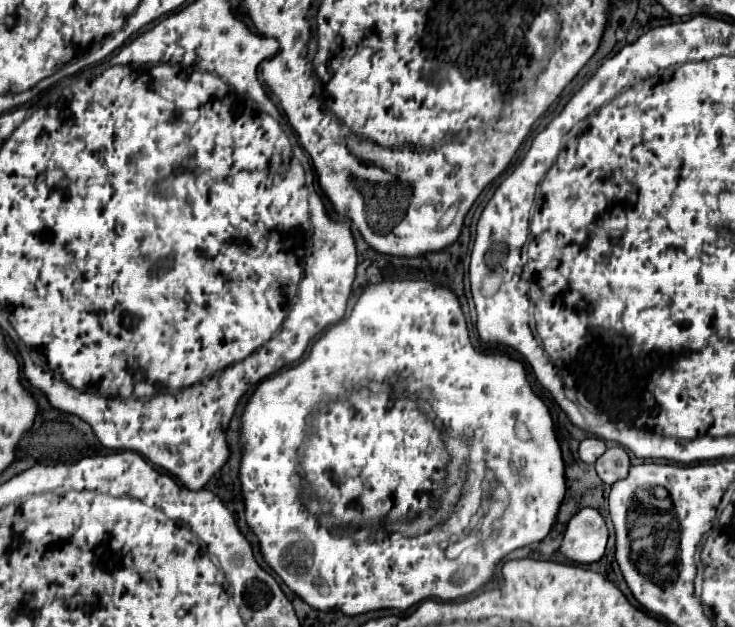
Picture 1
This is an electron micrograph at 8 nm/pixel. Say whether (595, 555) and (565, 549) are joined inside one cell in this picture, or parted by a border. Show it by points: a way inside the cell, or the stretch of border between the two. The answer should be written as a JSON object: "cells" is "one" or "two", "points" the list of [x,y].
{"cells":"one","points":[[580,554]]}

